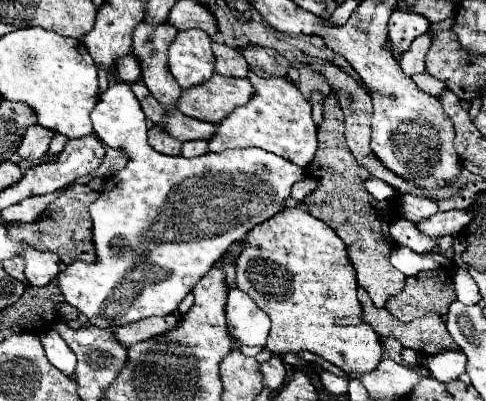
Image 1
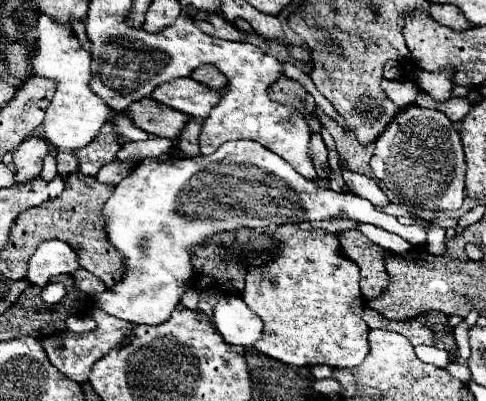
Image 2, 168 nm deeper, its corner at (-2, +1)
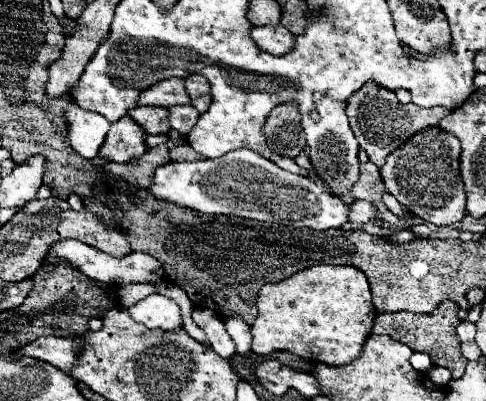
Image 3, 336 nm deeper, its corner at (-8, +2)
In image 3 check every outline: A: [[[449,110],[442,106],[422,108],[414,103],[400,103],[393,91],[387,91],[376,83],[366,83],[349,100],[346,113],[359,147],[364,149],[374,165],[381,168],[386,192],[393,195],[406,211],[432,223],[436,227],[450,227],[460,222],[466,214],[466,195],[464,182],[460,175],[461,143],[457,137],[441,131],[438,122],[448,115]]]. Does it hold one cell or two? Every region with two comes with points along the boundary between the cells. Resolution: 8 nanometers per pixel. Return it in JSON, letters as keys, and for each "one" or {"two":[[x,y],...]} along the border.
{"A":{"two":[[436,126],[414,134],[396,148],[380,167]]}}

